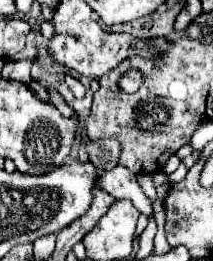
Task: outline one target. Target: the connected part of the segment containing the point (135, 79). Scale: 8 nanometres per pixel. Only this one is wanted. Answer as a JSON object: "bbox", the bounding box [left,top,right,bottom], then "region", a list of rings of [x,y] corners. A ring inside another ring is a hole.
{"bbox":[121,70,141,92],"region":[[[131,70],[127,72],[123,78],[121,78],[121,90],[125,92],[135,92],[139,86],[141,86],[141,74],[137,74],[137,70]]]}

